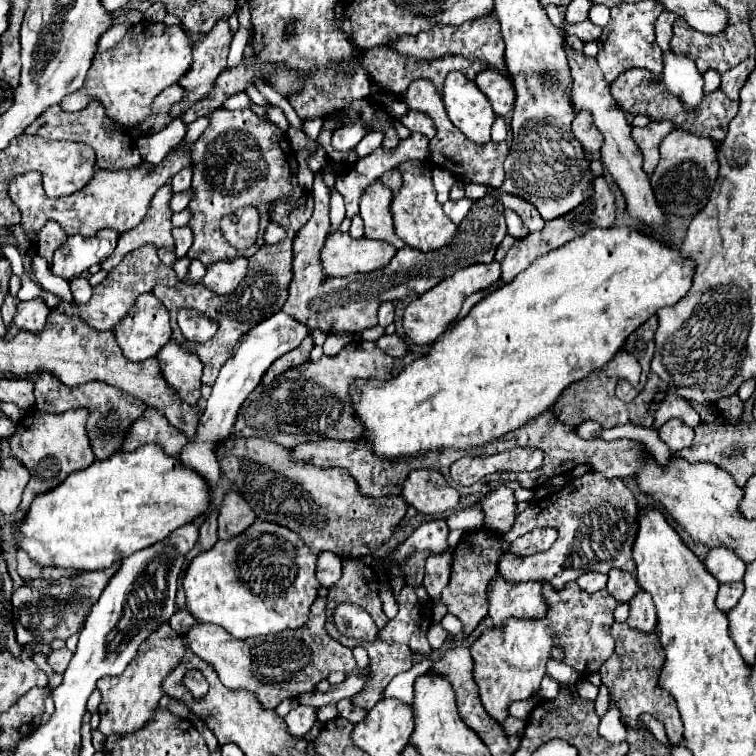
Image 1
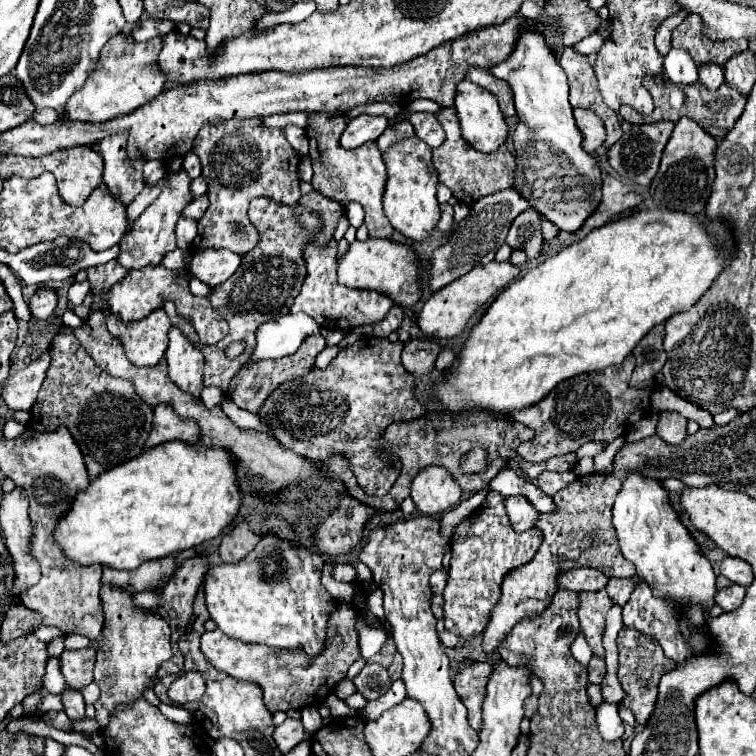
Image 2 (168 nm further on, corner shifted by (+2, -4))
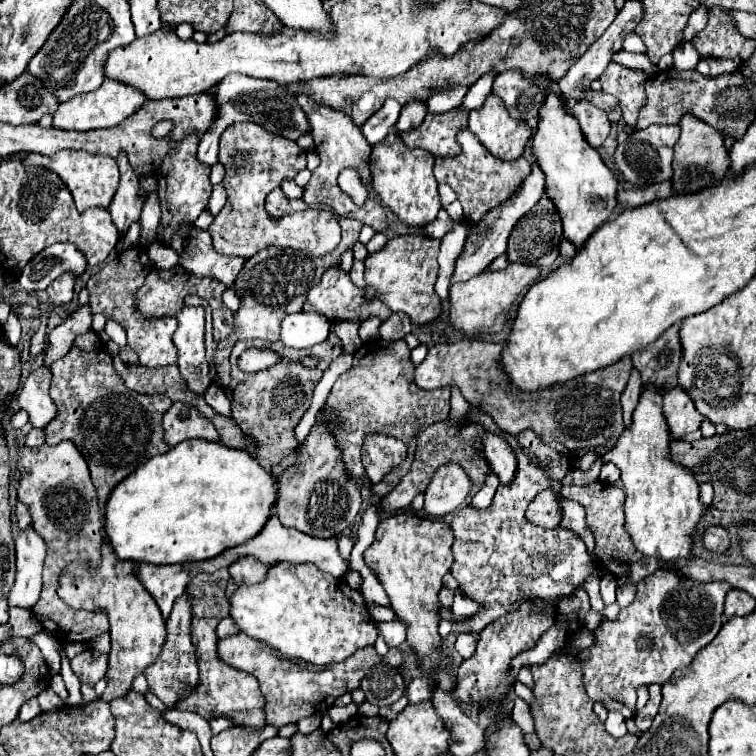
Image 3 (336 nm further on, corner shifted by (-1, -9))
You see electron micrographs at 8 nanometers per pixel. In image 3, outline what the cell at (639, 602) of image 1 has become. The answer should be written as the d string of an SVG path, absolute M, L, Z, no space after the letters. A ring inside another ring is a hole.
M662 571L652 573L652 577L648 577L648 581L640 581L636 599L632 601L632 605L620 609L618 621L604 621L602 629L596 633L596 647L590 647L582 653L582 657L586 659L584 687L586 687L588 695L592 697L592 701L602 701L606 705L606 709L610 709L610 711L616 709L626 719L632 719L636 715L634 703L636 703L638 687L650 685L650 683L666 683L676 669L688 667L690 661L694 659L694 655L716 637L716 633L722 627L720 617L724 611L724 597L726 597L728 589L730 589L730 585L726 581L702 583L702 581L694 581L688 577L676 577L674 573L662 573ZM638 635L652 637L652 641L654 641L652 647L656 647L660 651L660 661L650 661L648 651L636 649L634 639Z

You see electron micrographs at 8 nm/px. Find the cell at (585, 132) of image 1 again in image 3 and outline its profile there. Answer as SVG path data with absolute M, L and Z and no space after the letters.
M578 101L570 111L578 119L586 141L594 149L598 149L610 133L610 121L608 121L606 113L598 107L594 107L592 103L586 103L586 101Z

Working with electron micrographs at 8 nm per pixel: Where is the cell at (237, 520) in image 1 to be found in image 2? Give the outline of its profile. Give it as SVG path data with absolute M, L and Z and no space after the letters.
M237 520L235 528L223 538L221 546L219 546L219 554L223 562L235 564L241 562L259 542L261 538L249 528L249 524L245 520Z

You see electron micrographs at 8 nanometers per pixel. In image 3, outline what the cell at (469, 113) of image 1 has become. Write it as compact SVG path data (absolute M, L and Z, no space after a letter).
M488 95L480 109L470 111L468 129L494 157L504 161L518 159L532 135L524 121L516 121L508 115L504 101L496 95Z

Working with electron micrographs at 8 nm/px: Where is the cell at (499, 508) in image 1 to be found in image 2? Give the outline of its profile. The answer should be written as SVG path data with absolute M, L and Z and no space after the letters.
M509 496L505 500L505 510L511 518L513 530L517 530L517 532L533 528L535 522L539 520L539 512L533 508L533 504L529 504L529 500L525 496Z

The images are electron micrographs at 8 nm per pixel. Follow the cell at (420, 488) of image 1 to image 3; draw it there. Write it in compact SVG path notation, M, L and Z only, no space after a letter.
M450 463L440 467L432 475L432 481L424 491L426 515L442 517L456 511L464 503L470 489L472 489L472 483L460 465Z

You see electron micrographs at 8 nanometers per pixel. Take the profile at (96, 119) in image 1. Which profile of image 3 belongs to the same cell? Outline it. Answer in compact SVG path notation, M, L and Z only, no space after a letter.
M118 153L116 161L120 167L120 185L118 185L118 189L110 201L108 211L112 215L114 225L124 235L128 231L130 223L140 219L140 211L142 211L142 203L146 199L146 191L142 189L140 177L132 171L124 153Z

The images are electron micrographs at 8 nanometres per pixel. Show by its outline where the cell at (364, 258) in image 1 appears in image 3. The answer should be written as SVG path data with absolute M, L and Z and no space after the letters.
M402 235L390 239L380 251L368 253L366 265L366 287L376 291L376 297L386 303L392 311L406 313L414 325L424 325L440 315L440 297L434 291L438 277L438 249L440 241L420 235Z

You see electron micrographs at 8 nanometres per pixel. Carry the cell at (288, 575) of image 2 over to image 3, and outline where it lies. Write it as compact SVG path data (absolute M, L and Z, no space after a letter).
M274 565L268 569L260 585L238 585L230 595L230 617L238 625L240 633L246 633L252 639L260 639L272 649L280 651L288 659L304 659L312 665L332 665L348 659L356 649L374 645L376 641L376 623L368 615L364 597L348 587L348 583L334 579L332 575L320 571L316 565Z

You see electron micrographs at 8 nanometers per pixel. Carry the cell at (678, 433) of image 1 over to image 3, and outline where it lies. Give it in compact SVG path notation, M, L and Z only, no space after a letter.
M678 387L664 393L664 417L670 429L670 437L674 441L682 439L684 435L698 431L702 423L702 415L696 411L692 399Z

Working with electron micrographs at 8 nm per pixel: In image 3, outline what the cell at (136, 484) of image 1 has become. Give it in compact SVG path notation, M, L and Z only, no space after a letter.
M188 439L132 471L106 501L104 537L122 561L172 565L204 561L254 537L270 517L278 487L246 451Z

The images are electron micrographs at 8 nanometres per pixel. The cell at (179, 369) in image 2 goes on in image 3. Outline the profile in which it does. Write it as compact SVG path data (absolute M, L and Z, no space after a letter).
M184 307L178 315L178 329L174 333L174 345L178 349L178 369L182 379L198 395L210 385L208 361L204 355L204 309Z

